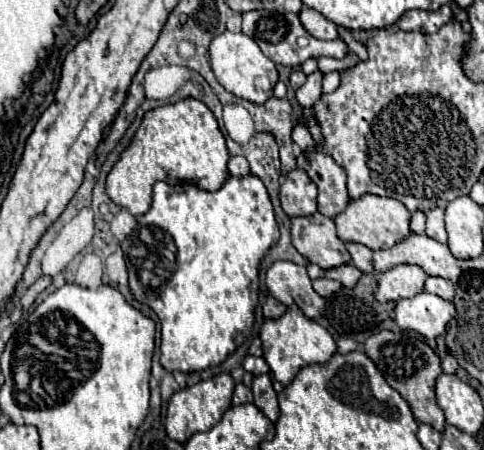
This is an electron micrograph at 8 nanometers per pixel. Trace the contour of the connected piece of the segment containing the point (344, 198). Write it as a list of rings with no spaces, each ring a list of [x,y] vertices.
[[[317,147],[299,153],[295,159],[297,169],[305,171],[319,189],[319,213],[325,217],[335,217],[341,213],[349,203],[345,169],[331,155],[319,151]]]

